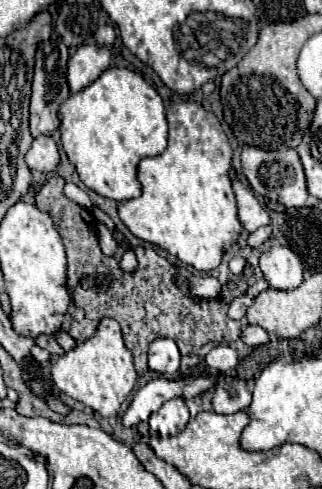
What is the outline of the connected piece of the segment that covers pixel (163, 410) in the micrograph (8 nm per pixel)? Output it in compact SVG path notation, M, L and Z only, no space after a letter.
M176 397L176 399L166 401L156 413L152 413L150 429L156 431L162 437L178 435L178 433L184 431L188 419L190 419L190 413L188 413L184 399Z

